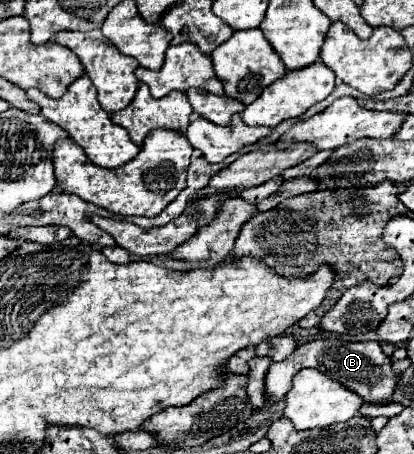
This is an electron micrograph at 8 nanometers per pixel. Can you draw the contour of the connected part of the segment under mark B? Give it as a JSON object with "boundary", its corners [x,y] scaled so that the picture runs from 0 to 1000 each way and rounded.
{"boundary":[[[787,744],[720,762],[691,793],[652,802],[638,837],[638,863],[647,868],[647,877],[657,885],[681,881],[705,855],[705,828],[729,811],[763,811],[787,828],[802,828],[802,837],[816,837],[841,859],[874,872],[879,885],[899,890],[913,890],[918,881],[928,881],[928,872],[947,868],[947,855],[957,855],[957,819],[947,815],[942,789],[923,775],[913,753],[831,753]]]}

